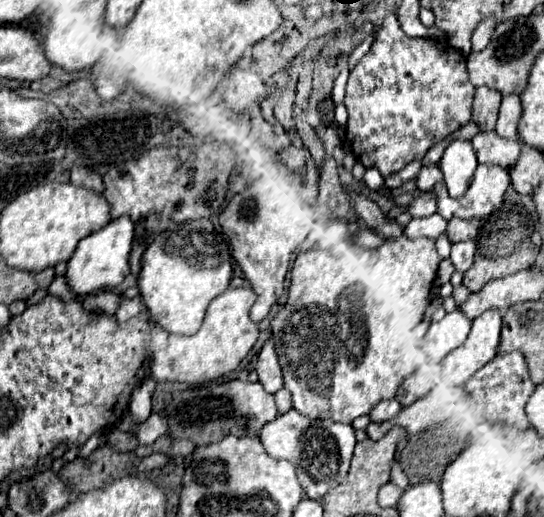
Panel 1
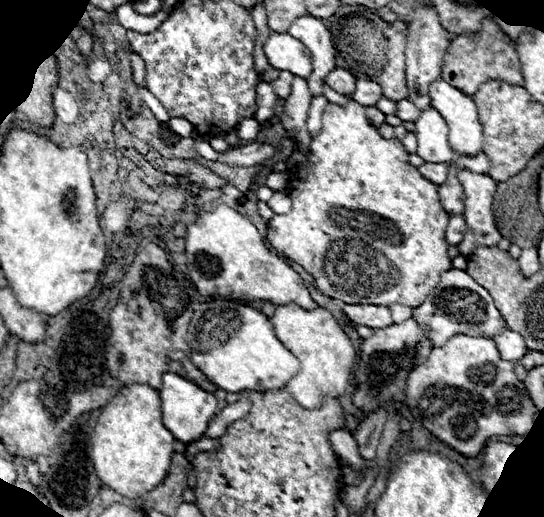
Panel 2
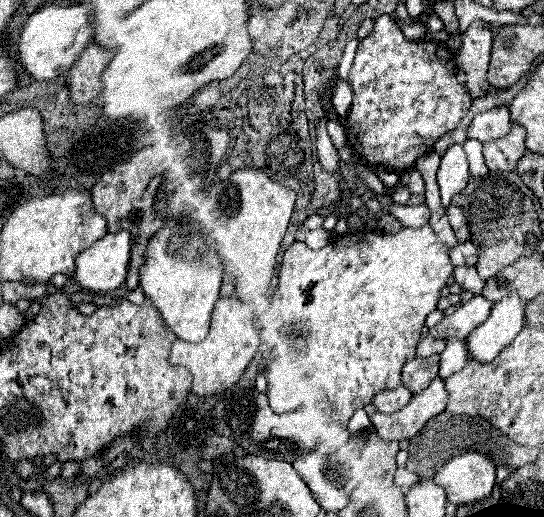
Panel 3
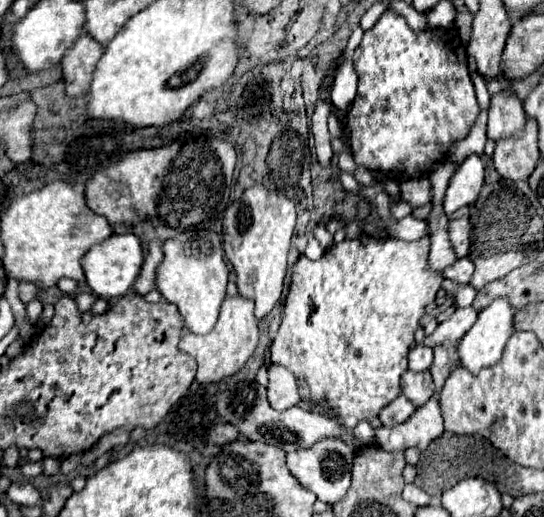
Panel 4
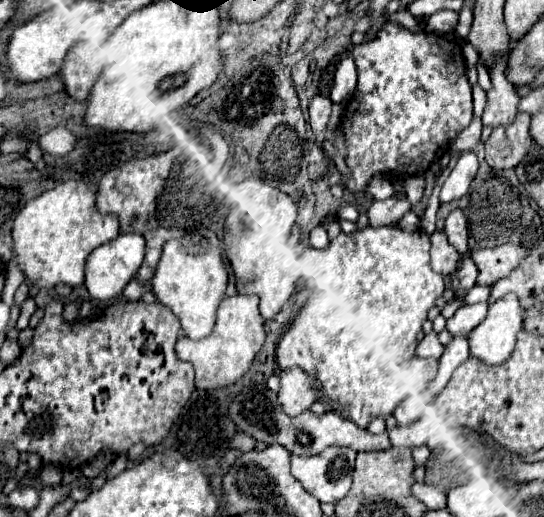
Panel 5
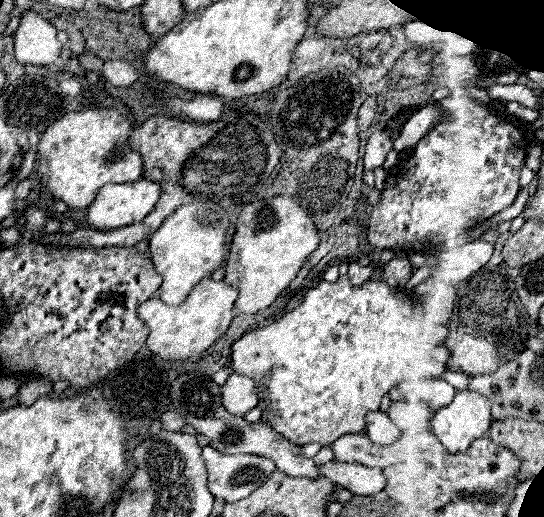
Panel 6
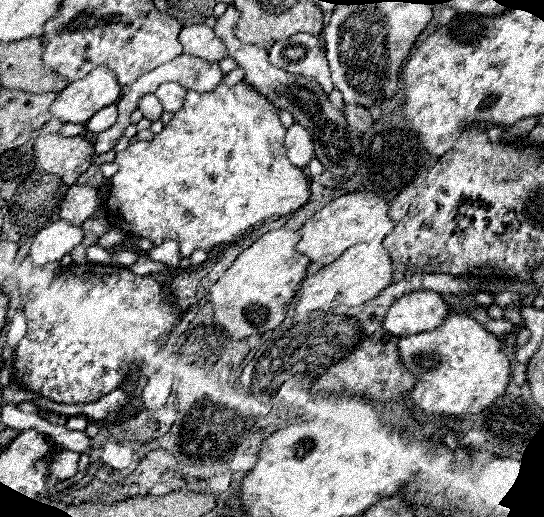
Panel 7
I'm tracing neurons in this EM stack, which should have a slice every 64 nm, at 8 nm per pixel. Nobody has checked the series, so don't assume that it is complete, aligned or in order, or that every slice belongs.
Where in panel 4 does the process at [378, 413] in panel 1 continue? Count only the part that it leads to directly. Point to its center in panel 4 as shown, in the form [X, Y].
[399, 413]

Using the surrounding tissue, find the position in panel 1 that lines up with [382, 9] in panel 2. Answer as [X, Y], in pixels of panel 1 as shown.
[543, 229]

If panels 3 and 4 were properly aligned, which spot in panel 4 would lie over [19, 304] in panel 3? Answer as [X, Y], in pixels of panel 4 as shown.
[32, 306]

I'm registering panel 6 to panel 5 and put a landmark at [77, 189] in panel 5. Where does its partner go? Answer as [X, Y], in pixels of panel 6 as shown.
[118, 119]

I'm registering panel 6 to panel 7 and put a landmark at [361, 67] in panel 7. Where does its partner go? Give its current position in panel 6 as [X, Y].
[175, 472]

